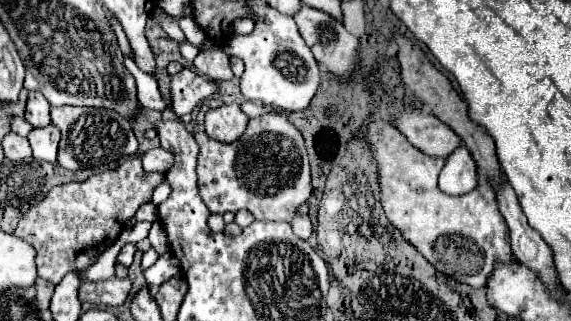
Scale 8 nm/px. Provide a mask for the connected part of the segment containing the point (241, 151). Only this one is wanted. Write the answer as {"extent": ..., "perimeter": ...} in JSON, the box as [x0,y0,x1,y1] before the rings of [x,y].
{"extent":[194,114,312,240],"perimeter":[[[266,114],[260,118],[250,118],[246,132],[232,144],[212,140],[206,132],[194,134],[196,142],[200,144],[200,158],[198,158],[198,188],[204,204],[212,214],[224,212],[238,212],[242,208],[252,210],[256,220],[286,220],[292,224],[292,230],[298,238],[308,240],[312,236],[312,222],[307,214],[296,214],[298,204],[306,202],[312,194],[310,184],[310,164],[304,146],[302,134],[288,122],[282,114]]]}

